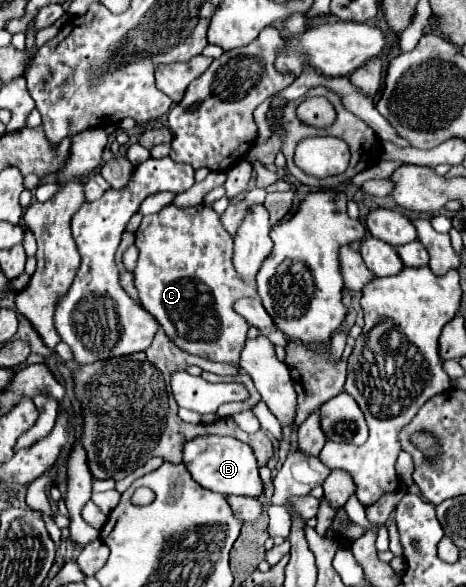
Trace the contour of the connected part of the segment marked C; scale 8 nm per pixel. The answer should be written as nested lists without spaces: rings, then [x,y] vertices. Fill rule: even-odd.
[[[175,202],[167,204],[163,210],[159,210],[157,214],[151,214],[151,216],[145,216],[139,230],[135,232],[135,246],[139,248],[139,258],[137,258],[137,268],[133,272],[133,278],[135,278],[135,288],[139,290],[139,300],[143,304],[143,308],[153,314],[157,318],[157,322],[161,324],[163,332],[185,352],[193,354],[193,356],[199,356],[199,358],[207,358],[207,360],[213,360],[213,362],[225,362],[225,364],[233,364],[239,368],[239,354],[241,354],[241,346],[245,344],[247,340],[247,322],[233,310],[233,302],[237,298],[243,298],[243,296],[253,296],[253,286],[245,284],[241,278],[237,278],[235,270],[233,270],[233,234],[229,234],[223,224],[221,224],[221,218],[219,214],[211,208],[211,206],[191,206],[191,208],[179,208],[175,206]]]

